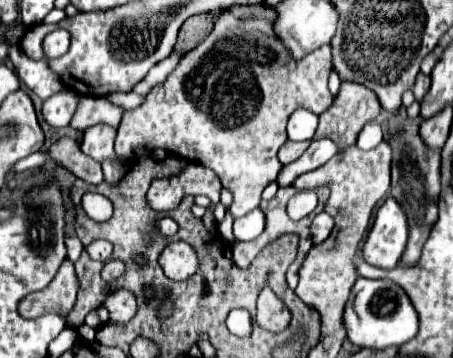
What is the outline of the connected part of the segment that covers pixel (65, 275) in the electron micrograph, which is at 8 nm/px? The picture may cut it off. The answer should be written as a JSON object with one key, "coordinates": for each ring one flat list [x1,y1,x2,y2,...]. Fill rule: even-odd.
{"coordinates":[[65,259,53,277,53,281,31,295,27,295,19,303,19,313,23,317,41,317,45,313,59,313,69,315,75,307,75,297,79,290,79,282,73,269,73,263]]}

